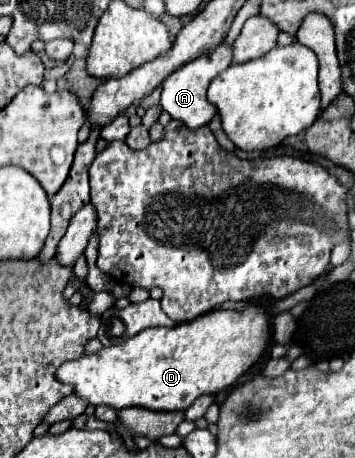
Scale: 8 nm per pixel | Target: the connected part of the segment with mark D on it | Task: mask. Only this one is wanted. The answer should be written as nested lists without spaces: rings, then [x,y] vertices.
[[[249,307],[243,313],[237,311],[211,311],[205,317],[181,323],[177,327],[153,327],[141,331],[137,337],[123,345],[103,347],[97,353],[83,355],[75,361],[67,361],[57,369],[55,377],[61,383],[73,387],[73,393],[87,401],[87,405],[107,405],[113,409],[143,407],[151,411],[185,411],[189,405],[205,395],[219,393],[231,387],[265,351],[269,341],[269,321],[261,307]]]

